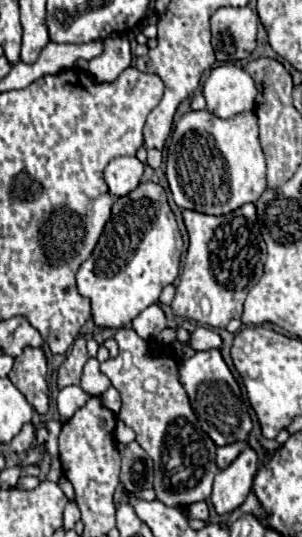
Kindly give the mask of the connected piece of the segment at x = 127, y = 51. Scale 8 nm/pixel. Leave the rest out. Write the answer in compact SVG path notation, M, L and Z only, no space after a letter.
M109 34L103 40L103 52L89 60L89 74L97 82L115 80L131 64L131 48L127 34Z

